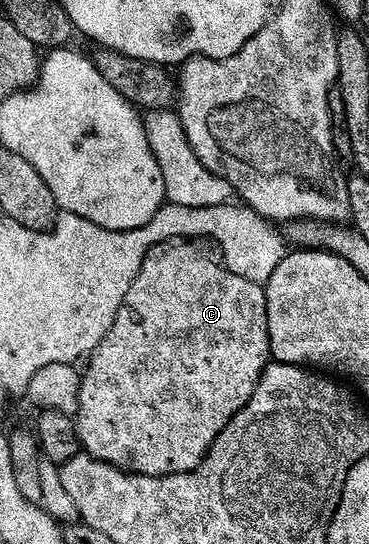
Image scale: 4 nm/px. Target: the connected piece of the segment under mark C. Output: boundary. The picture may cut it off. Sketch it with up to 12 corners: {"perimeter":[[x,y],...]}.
{"perimeter":[[147,252],[90,356],[90,458],[190,473],[272,358],[266,290]]}

